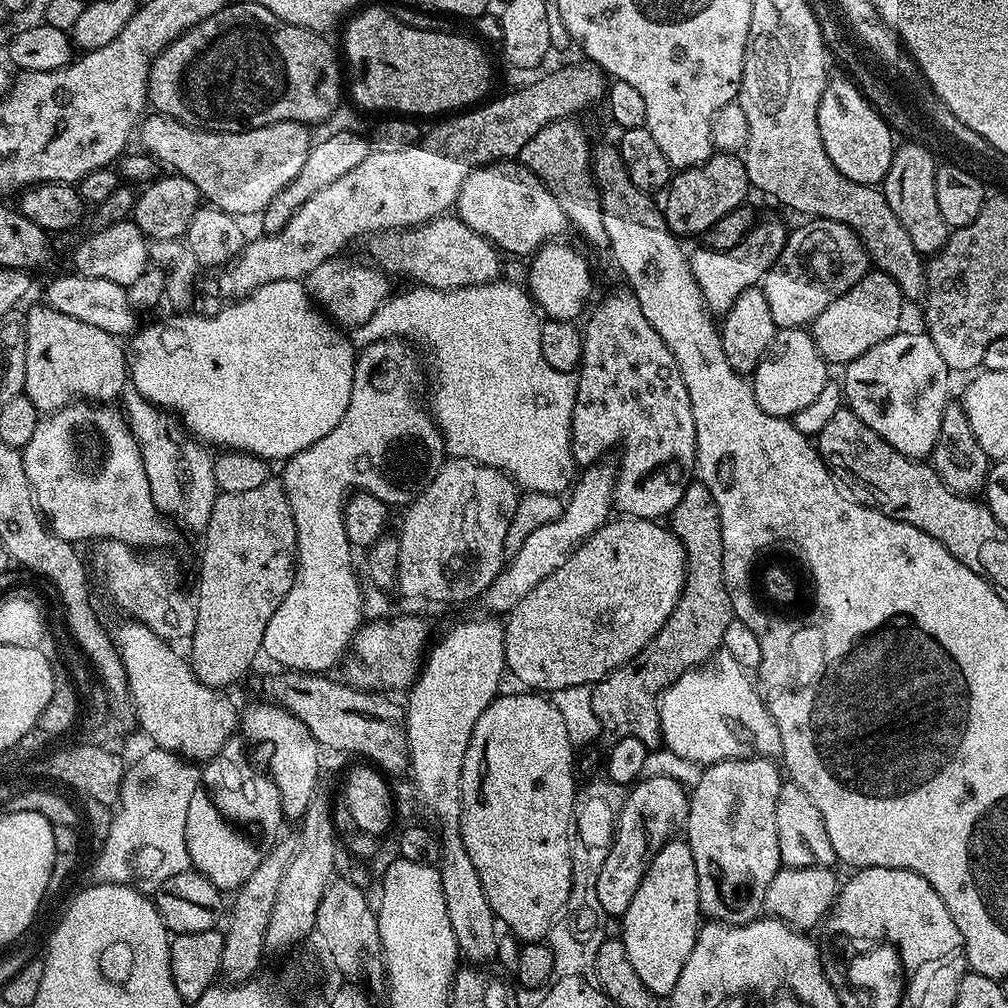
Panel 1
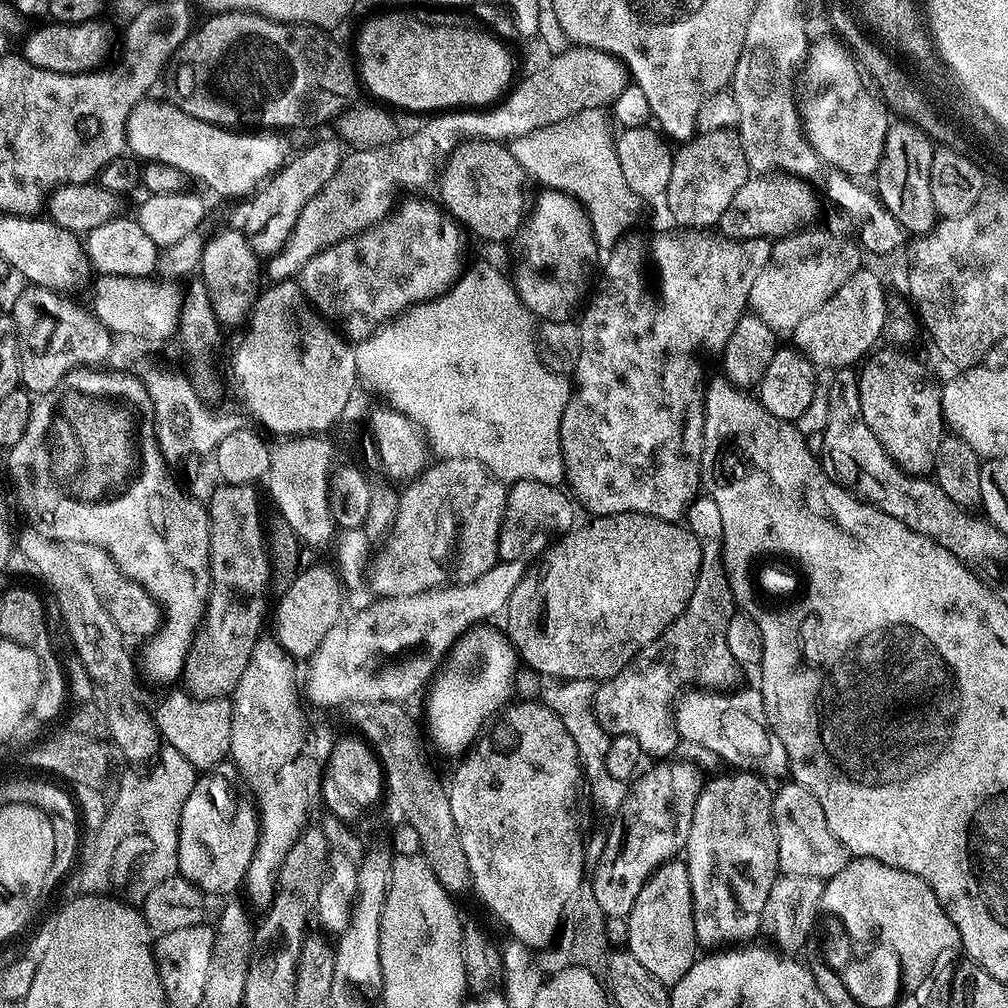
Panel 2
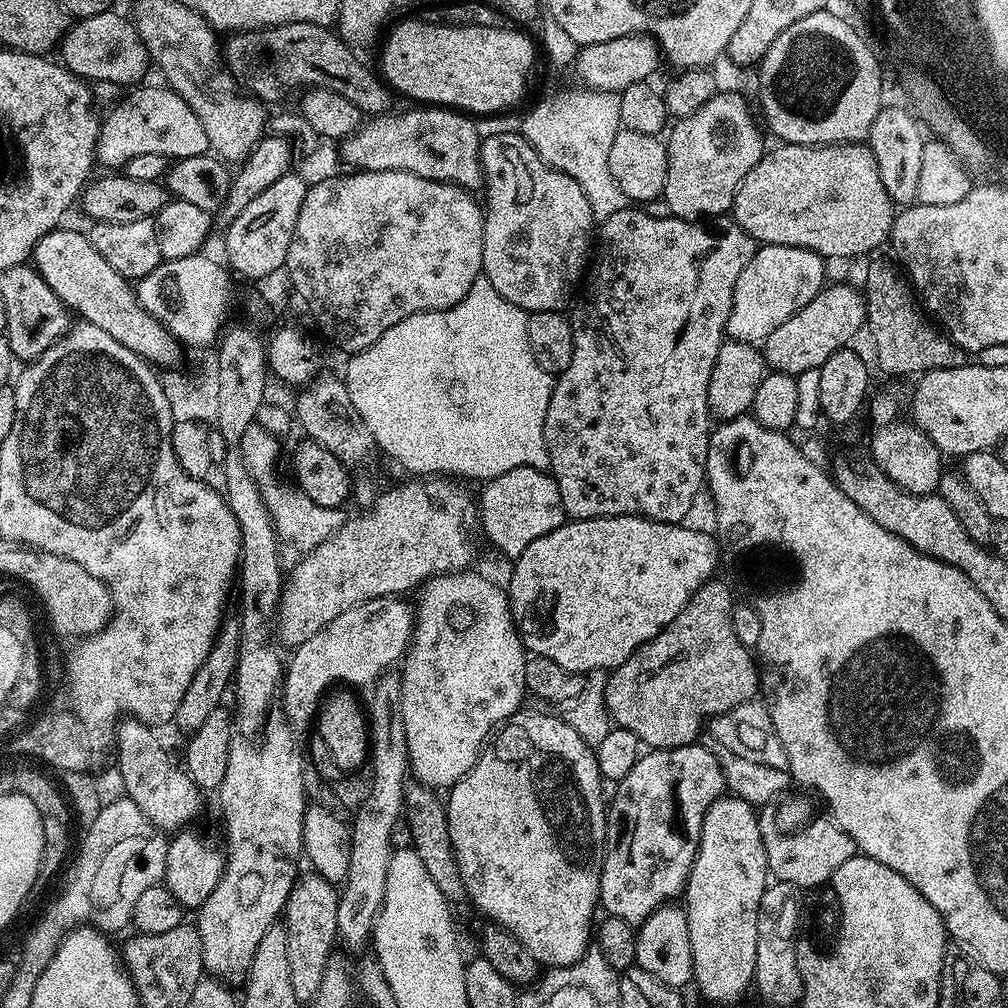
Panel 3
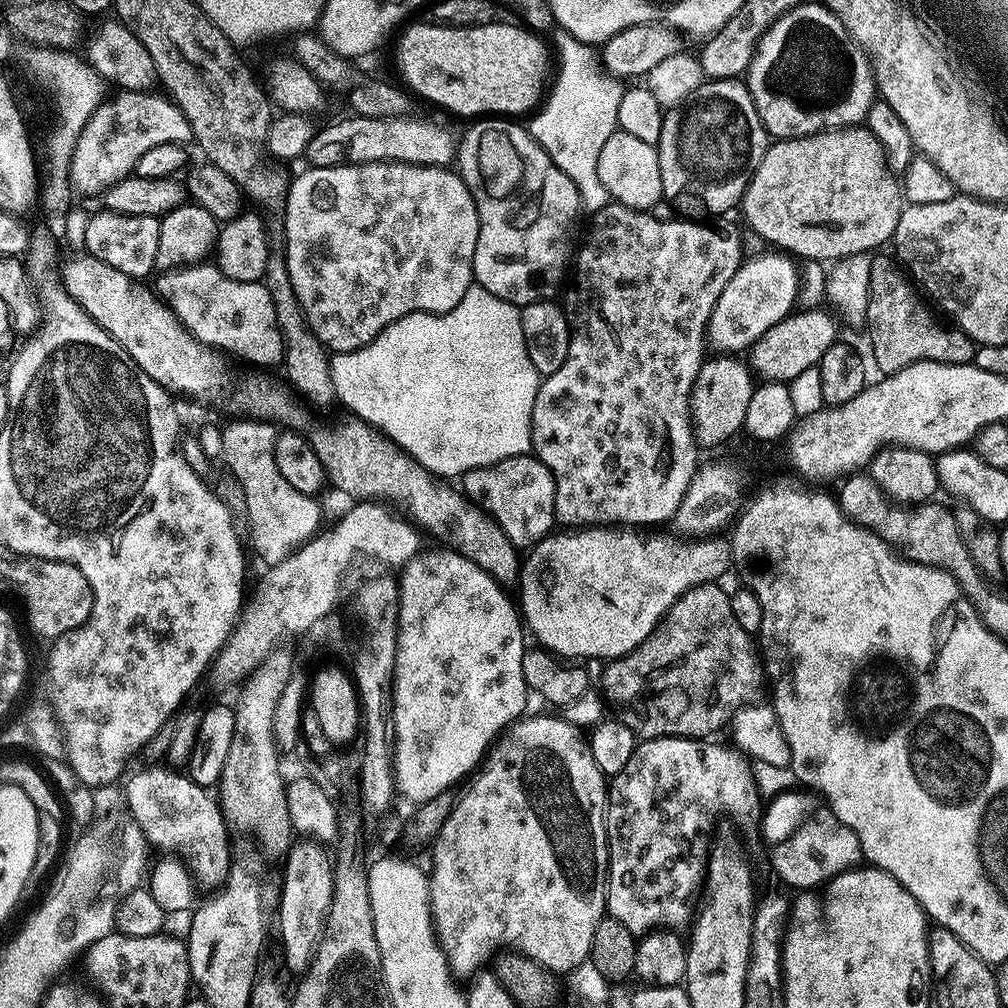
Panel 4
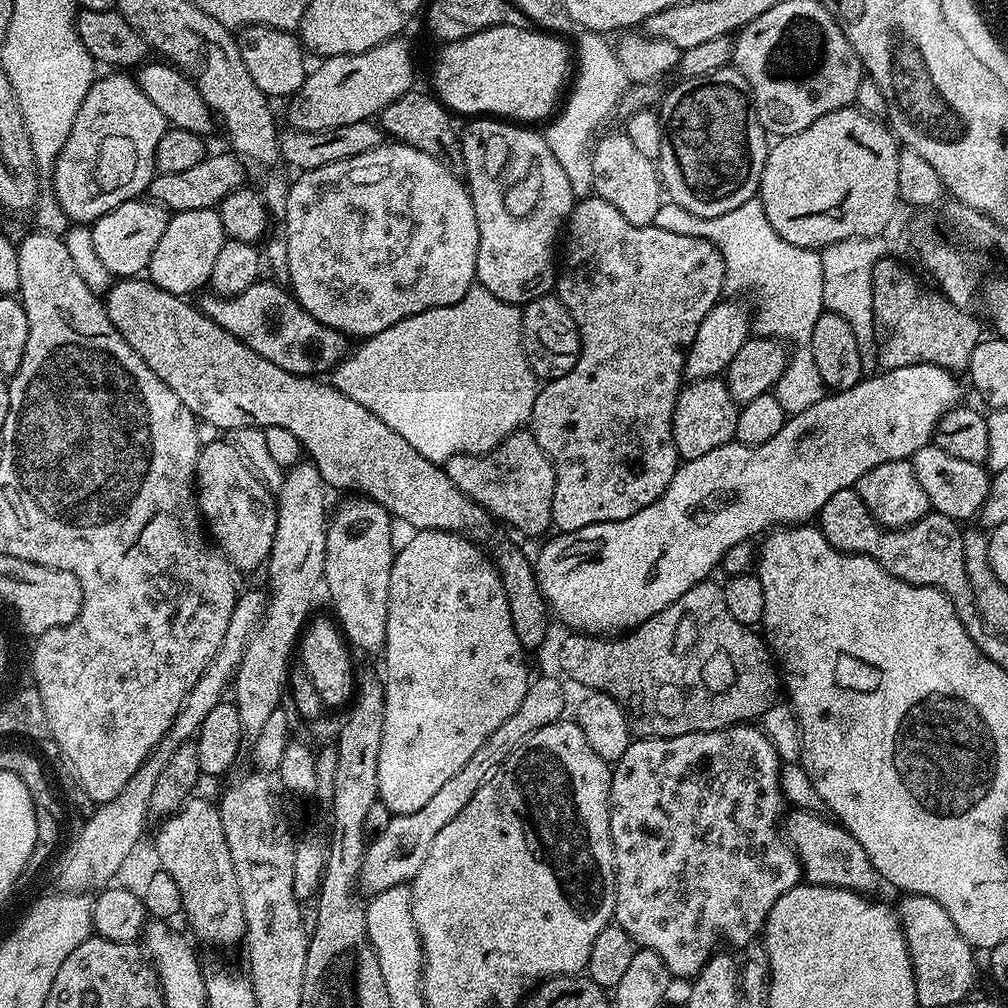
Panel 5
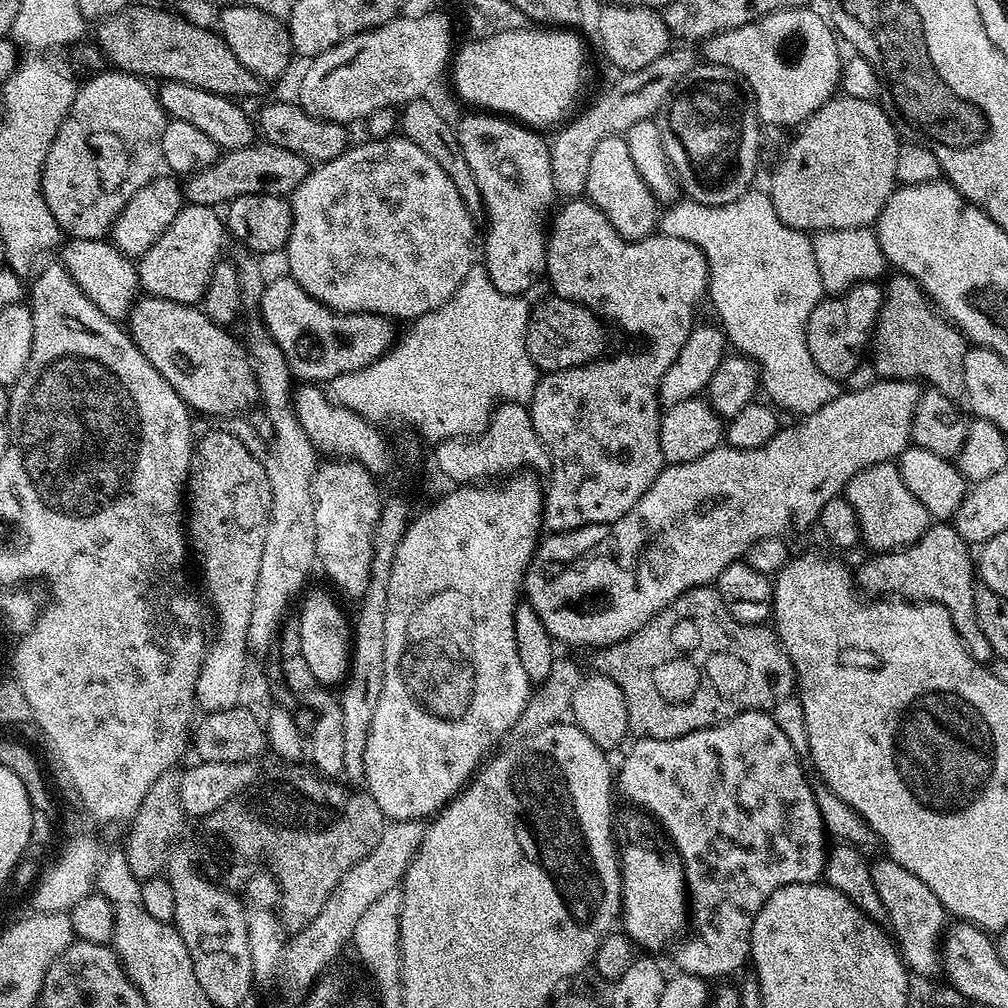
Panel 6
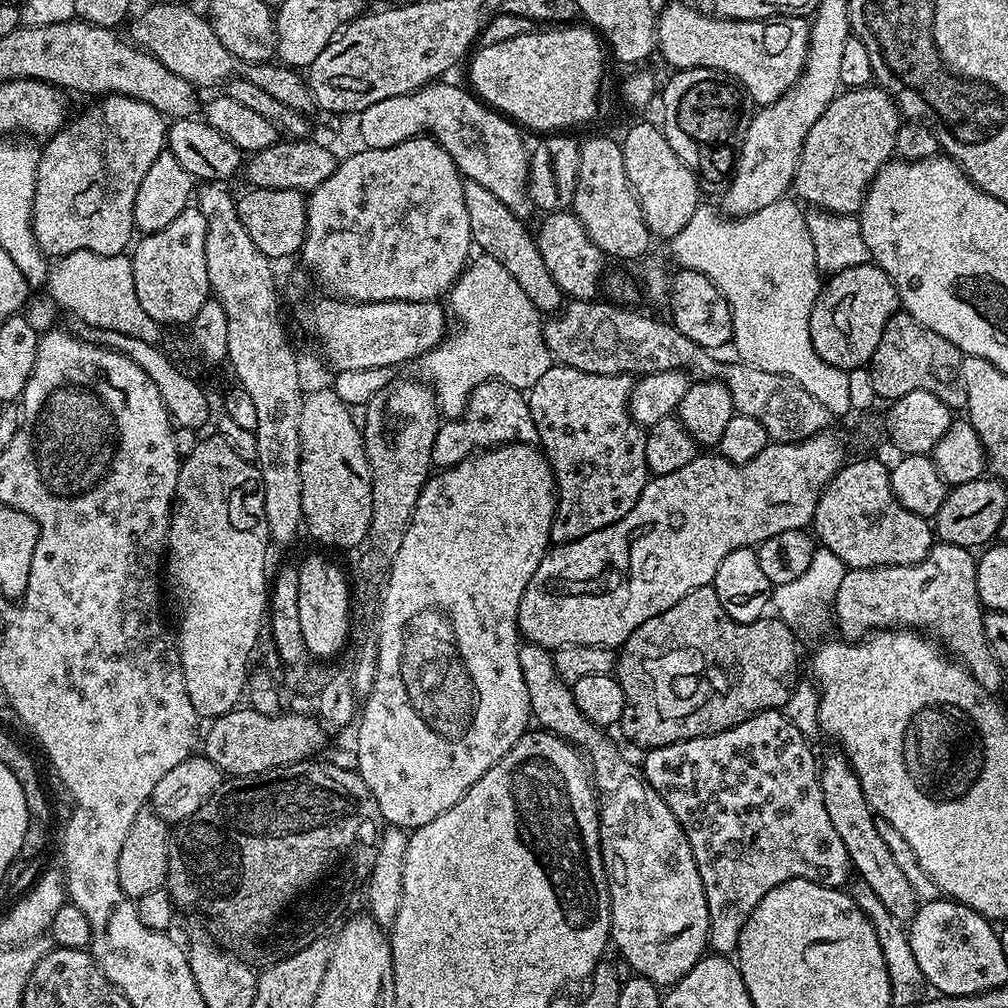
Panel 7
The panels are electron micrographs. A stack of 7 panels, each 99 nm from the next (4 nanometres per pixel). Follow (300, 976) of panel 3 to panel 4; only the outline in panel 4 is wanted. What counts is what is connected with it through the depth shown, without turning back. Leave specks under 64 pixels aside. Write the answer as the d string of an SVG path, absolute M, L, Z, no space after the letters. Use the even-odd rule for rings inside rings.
M312 838L297 839L284 856L284 874L280 892L278 922L287 966L295 974L307 968L316 944L324 931L324 920L333 896L333 859L319 841Z

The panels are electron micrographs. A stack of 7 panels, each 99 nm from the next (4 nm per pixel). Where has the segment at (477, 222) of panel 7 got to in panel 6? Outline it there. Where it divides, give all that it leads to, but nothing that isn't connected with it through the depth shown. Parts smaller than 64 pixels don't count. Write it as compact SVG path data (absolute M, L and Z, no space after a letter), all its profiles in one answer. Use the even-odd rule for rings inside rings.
M428 98L410 100L399 109L398 132L403 139L414 142L414 146L418 146L423 152L430 154L430 158L434 158L434 162L438 162L438 166L442 166L442 170L446 170L450 182L454 182L473 221L483 221L486 216L484 202L480 198L474 170L470 170L470 162L466 162L466 158L462 154L462 146L456 137L456 129L451 123L448 125L447 118L428 101Z

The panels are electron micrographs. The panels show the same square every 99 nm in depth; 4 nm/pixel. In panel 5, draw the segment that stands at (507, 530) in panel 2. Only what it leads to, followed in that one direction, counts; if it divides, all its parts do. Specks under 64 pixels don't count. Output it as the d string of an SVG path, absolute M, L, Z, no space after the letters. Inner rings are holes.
M531 431L512 432L497 448L481 456L451 456L442 467L450 482L454 482L462 494L478 502L478 506L485 508L488 515L501 525L509 524L524 536L540 537L545 535L543 532L547 528L553 527L552 503L556 475L552 461L542 446L538 446Z

